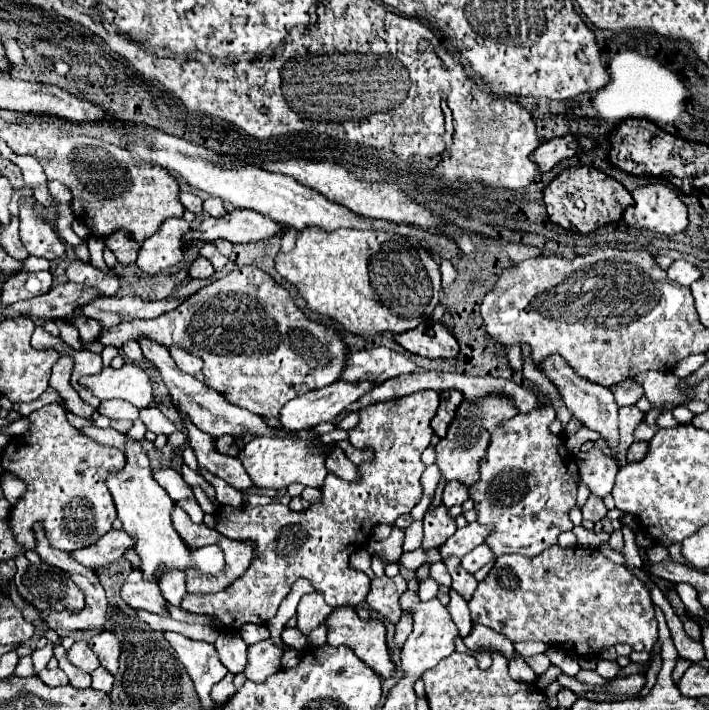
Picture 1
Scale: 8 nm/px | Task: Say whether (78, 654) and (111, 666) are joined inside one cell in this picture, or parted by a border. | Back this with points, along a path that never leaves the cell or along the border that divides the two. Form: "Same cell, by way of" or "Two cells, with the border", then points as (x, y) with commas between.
Two cells, with the border (87, 640), (88, 644), (90, 645), (90, 648), (92, 649), (92, 652), (95, 653), (95, 655), (99, 658), (100, 665)

